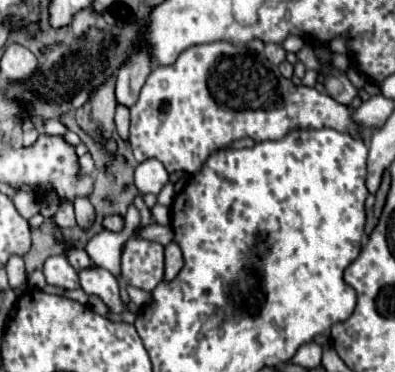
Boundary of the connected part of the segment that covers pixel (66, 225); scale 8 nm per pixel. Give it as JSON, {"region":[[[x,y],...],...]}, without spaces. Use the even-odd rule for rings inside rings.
{"region":[[[61,203],[57,213],[51,217],[51,221],[55,225],[59,225],[61,229],[73,229],[75,227],[75,213],[73,213],[73,207],[67,203]]]}

